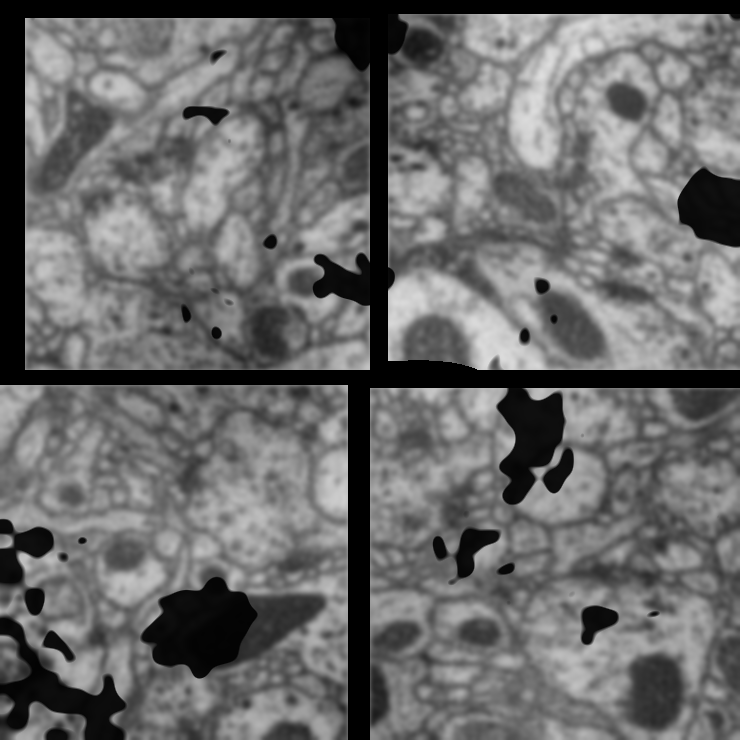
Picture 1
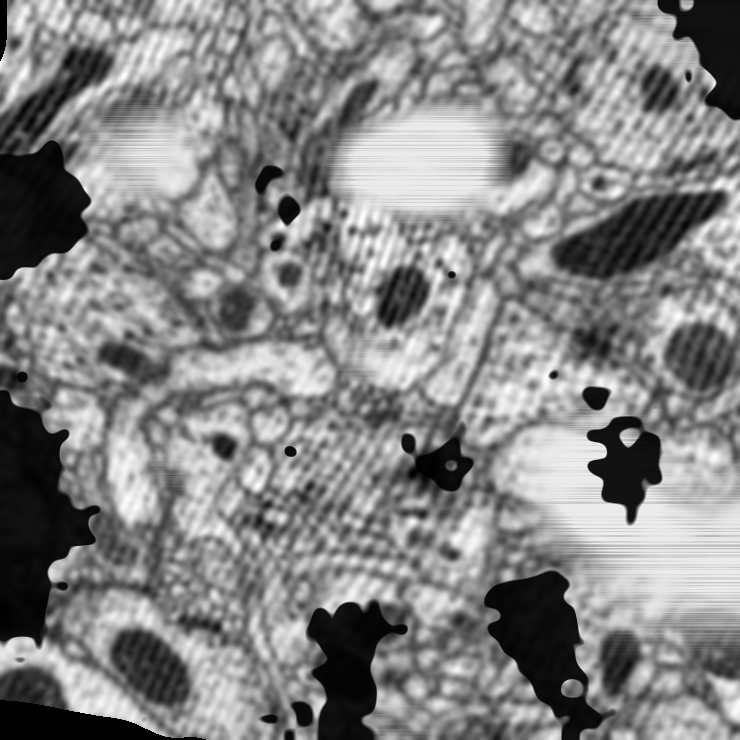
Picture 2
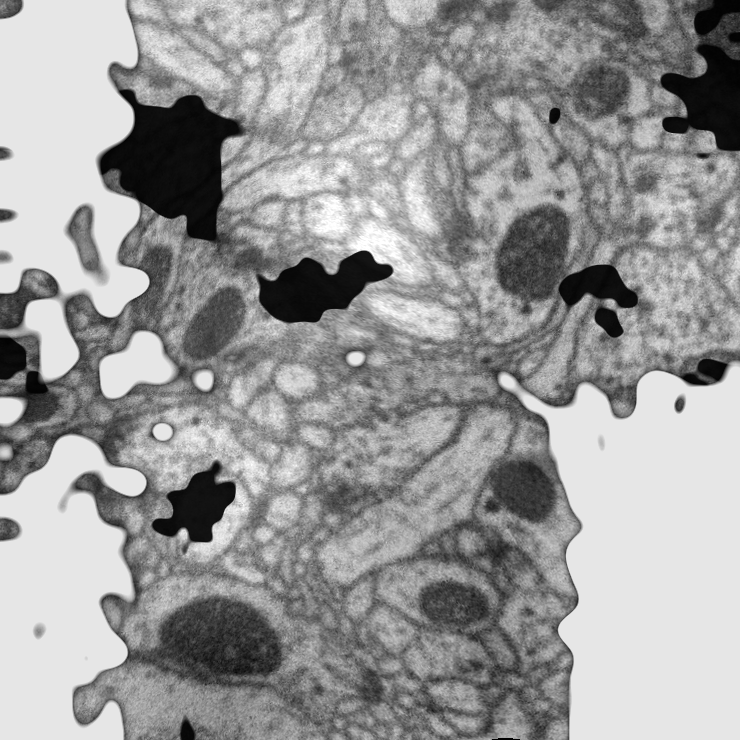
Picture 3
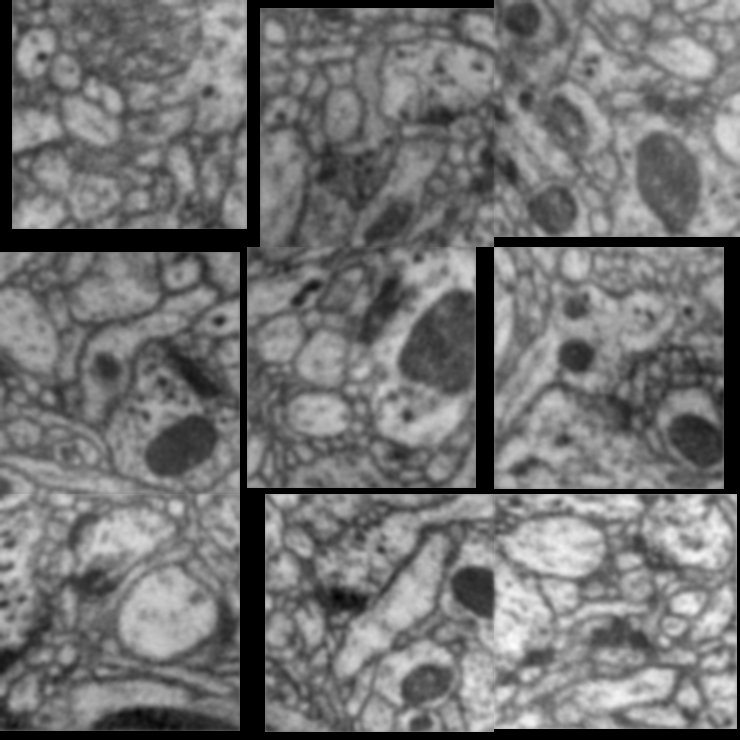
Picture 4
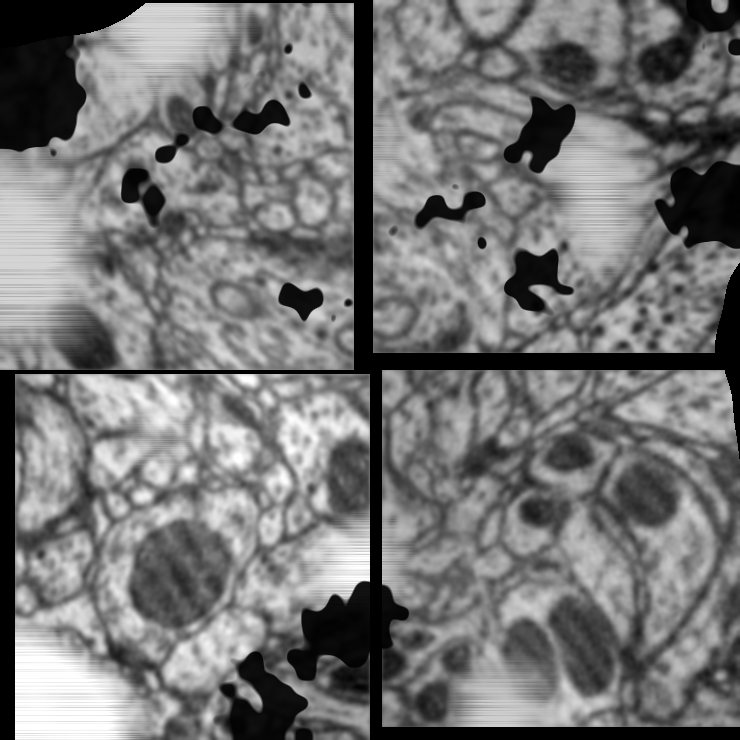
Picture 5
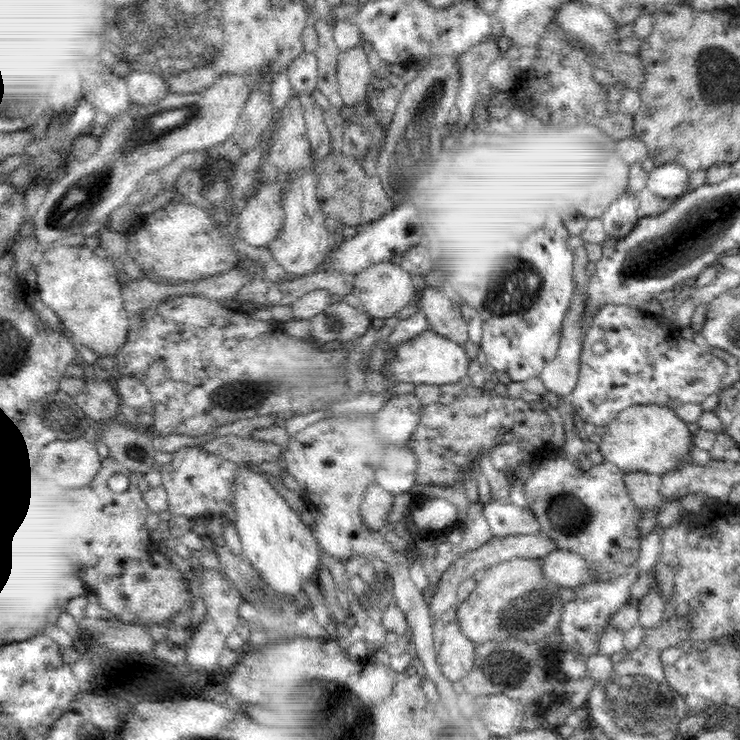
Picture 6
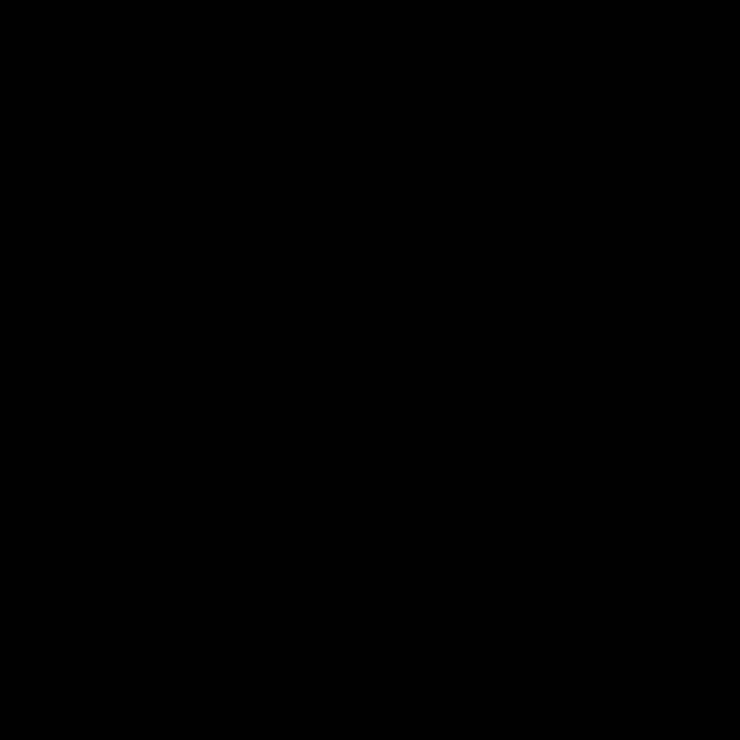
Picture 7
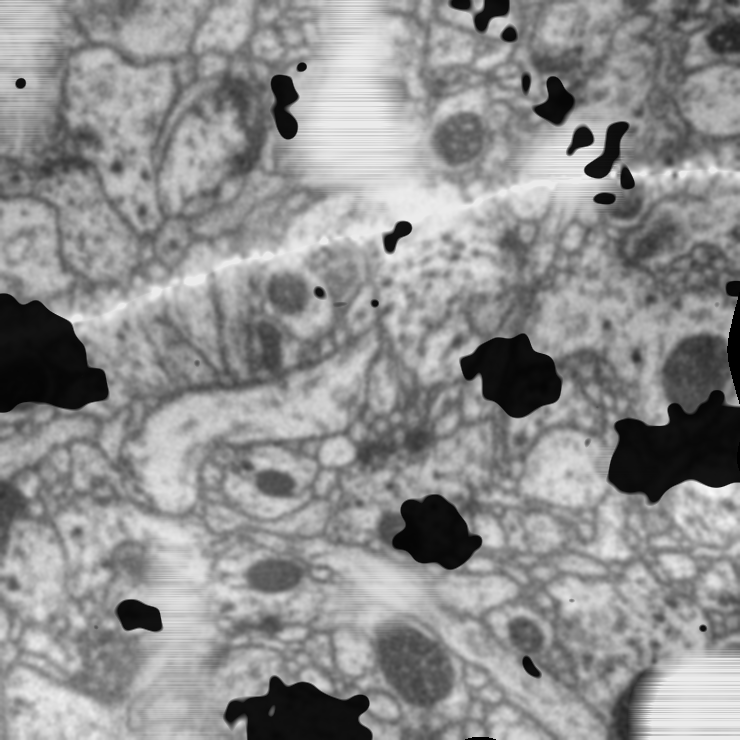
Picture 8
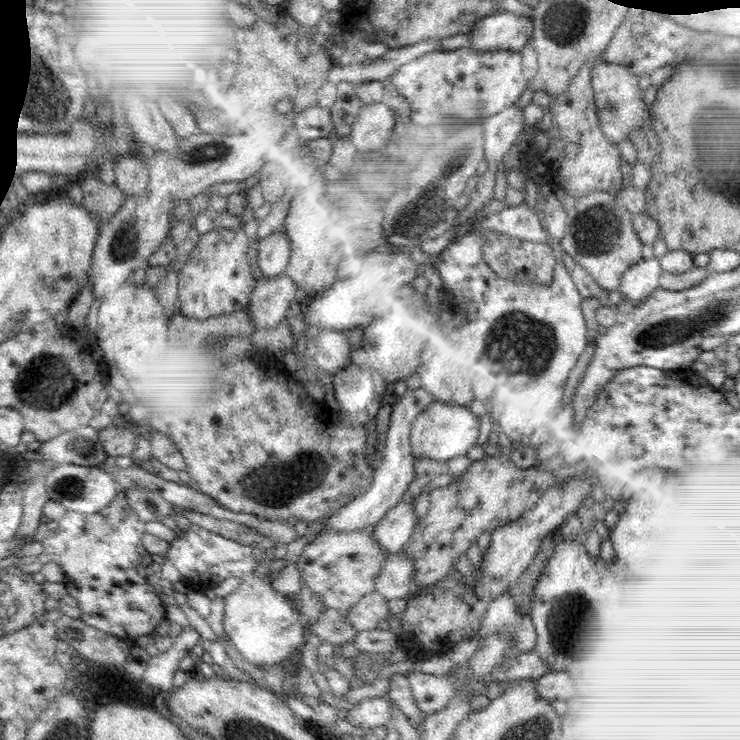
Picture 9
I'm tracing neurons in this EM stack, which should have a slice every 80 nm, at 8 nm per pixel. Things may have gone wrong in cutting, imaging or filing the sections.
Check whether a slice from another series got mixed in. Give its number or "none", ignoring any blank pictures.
5

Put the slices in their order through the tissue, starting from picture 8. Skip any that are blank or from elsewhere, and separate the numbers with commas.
8, 1, 2, 6, 9, 4, 3

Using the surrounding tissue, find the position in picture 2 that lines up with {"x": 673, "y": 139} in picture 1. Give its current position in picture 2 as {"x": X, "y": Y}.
{"x": 261, "y": 483}

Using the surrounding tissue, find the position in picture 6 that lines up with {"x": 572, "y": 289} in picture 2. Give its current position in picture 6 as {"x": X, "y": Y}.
{"x": 643, "y": 287}

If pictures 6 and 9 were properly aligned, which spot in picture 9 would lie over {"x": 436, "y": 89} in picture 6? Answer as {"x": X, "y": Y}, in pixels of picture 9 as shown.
{"x": 468, "y": 145}

